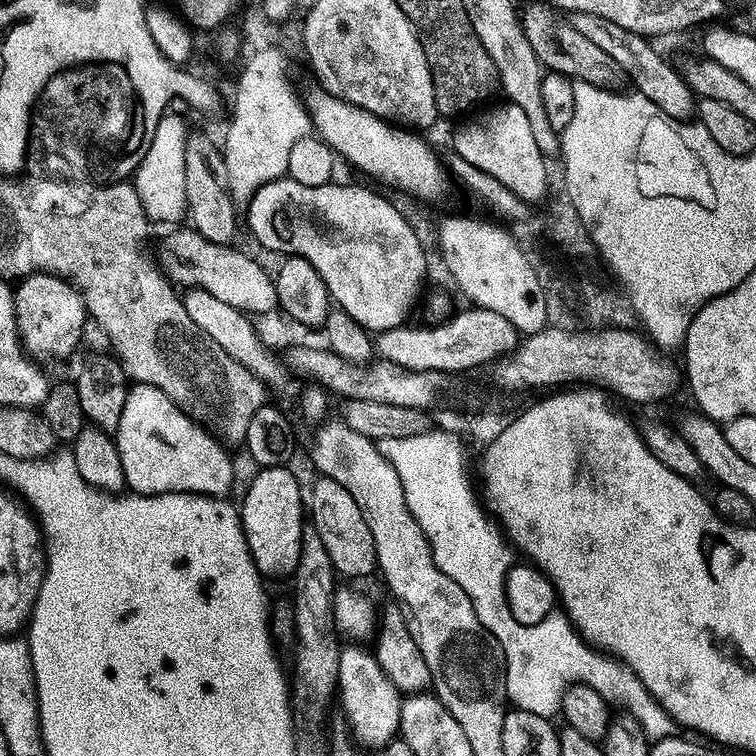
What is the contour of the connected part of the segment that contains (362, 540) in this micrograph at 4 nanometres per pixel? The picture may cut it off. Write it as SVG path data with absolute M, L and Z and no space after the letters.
M330 478L325 479L325 484L316 492L316 501L310 504L310 522L317 528L320 543L323 545L327 558L329 559L335 575L345 576L351 580L361 582L371 581L371 576L375 577L380 570L380 547L366 514L362 514L362 508L350 494L350 490L342 490Z

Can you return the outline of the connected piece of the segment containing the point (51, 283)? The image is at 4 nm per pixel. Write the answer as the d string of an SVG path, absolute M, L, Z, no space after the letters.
M40 278L24 293L17 295L14 304L14 323L21 352L39 366L46 362L64 364L80 340L80 331L86 324L80 297L71 287L54 279Z

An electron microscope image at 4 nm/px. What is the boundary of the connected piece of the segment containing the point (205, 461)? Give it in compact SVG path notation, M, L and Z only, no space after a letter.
M148 384L129 387L114 439L127 486L148 496L166 496L170 492L192 489L212 490L224 476L224 464L216 457L217 449L187 417L177 412L164 393Z

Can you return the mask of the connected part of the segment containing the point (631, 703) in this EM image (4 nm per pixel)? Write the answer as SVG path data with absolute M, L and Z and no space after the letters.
M451 430L380 439L376 452L391 468L405 509L427 541L435 565L462 587L482 626L500 644L504 654L505 697L513 707L555 717L565 690L574 684L584 684L596 690L609 705L617 703L634 716L639 724L634 730L644 744L659 746L673 739L676 726L643 685L617 663L586 646L562 614L553 610L534 625L516 622L504 590L506 576L514 564L512 554L472 492L466 470L468 452Z

